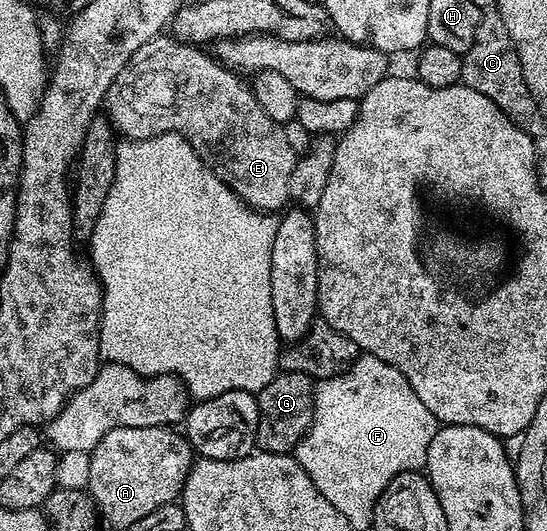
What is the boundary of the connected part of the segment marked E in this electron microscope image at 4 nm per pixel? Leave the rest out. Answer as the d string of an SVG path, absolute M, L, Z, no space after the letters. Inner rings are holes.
M170 34L153 36L147 44L140 46L140 50L136 50L136 54L132 54L132 58L128 58L124 70L120 70L120 74L116 74L111 82L104 101L105 115L114 125L115 133L128 140L147 140L165 132L180 134L194 147L195 154L244 203L260 212L277 213L285 209L291 199L289 182L299 153L292 150L285 127L264 114L260 102L256 102L253 87L247 81L245 84L242 81L245 79L239 73L206 52L209 51L193 44L183 44Z

